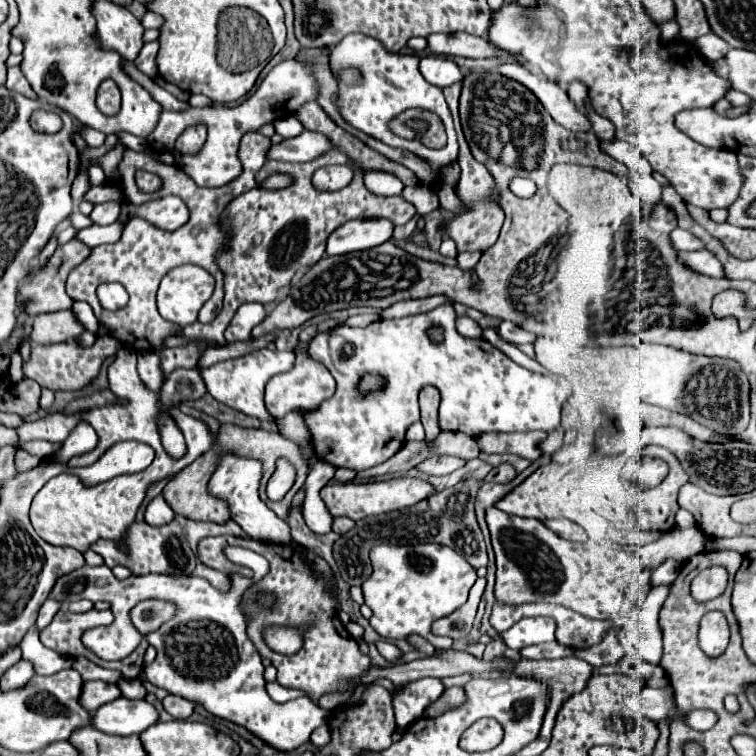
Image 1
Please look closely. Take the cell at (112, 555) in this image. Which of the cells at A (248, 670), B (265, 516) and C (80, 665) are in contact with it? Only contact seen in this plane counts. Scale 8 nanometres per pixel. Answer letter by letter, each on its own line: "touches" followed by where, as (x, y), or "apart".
A: touches (189, 575)
B: touches (240, 526)
C: apart

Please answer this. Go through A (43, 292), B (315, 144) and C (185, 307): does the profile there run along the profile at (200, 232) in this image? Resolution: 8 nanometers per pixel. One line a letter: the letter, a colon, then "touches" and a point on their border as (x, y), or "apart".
A: touches (70, 272)
B: touches (266, 151)
C: touches (166, 274)

